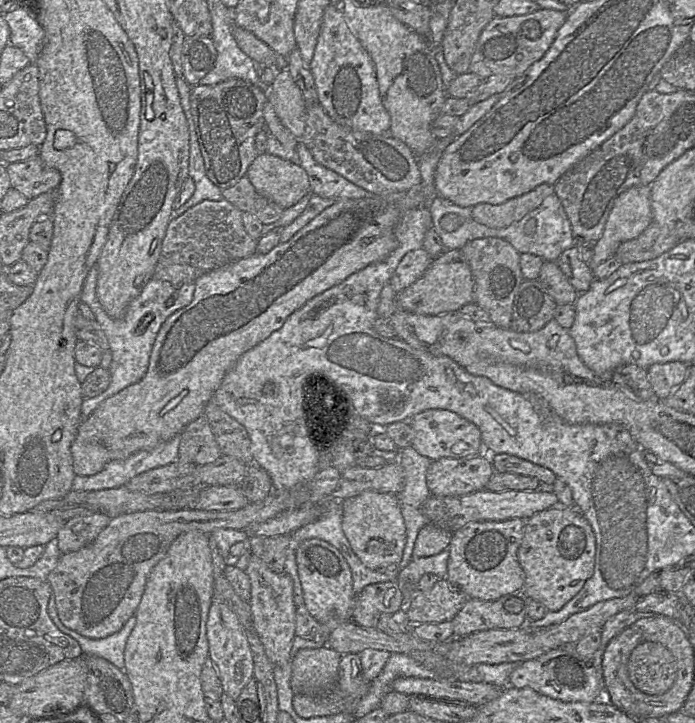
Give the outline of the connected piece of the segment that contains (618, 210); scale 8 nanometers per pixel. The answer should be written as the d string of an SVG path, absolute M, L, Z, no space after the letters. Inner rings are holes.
M634 186L617 197L603 234L594 245L591 269L615 256L620 244L638 237L652 223L650 195L651 186Z

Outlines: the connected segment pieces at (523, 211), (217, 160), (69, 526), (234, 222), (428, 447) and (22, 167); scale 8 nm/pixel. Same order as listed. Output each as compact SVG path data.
M541 184L530 192L509 199L505 203L477 204L472 207L471 215L476 222L489 228L507 228L537 209L551 194L554 194L554 185Z
M229 78L214 85L192 86L190 113L203 156L205 172L212 183L220 189L229 188L246 176L249 166L259 155L255 146L255 138L260 131L266 130L264 107L267 102L268 87L255 85L239 78Z
M103 512L67 520L57 534L61 553L74 552L89 545L110 521L111 518Z
M225 199L204 200L168 223L161 245L161 259L208 272L255 254L257 241L246 232L241 210Z
M428 409L416 414L408 422L413 430L412 447L431 461L441 458L468 458L484 452L479 428L452 411Z
M37 156L6 165L11 188L29 200L45 192L56 190L61 182L58 170L46 166Z

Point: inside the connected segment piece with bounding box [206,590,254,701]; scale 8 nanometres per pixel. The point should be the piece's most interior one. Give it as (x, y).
(229, 649)

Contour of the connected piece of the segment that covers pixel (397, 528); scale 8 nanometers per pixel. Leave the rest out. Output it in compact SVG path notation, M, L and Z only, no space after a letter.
M368 490L343 500L340 505L342 530L364 566L376 571L401 561L407 534L397 495Z

